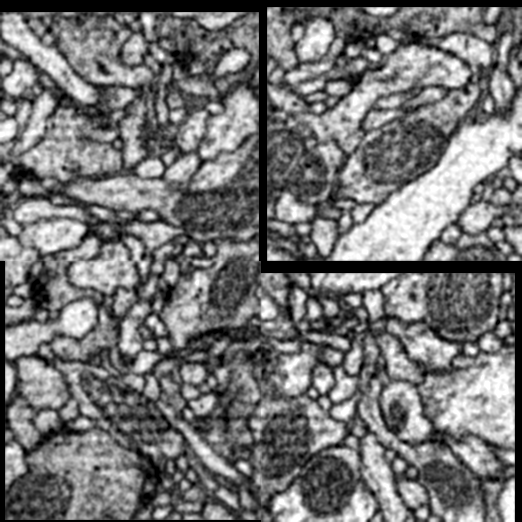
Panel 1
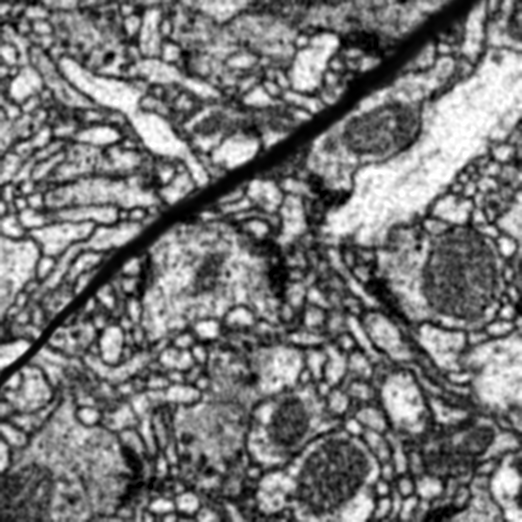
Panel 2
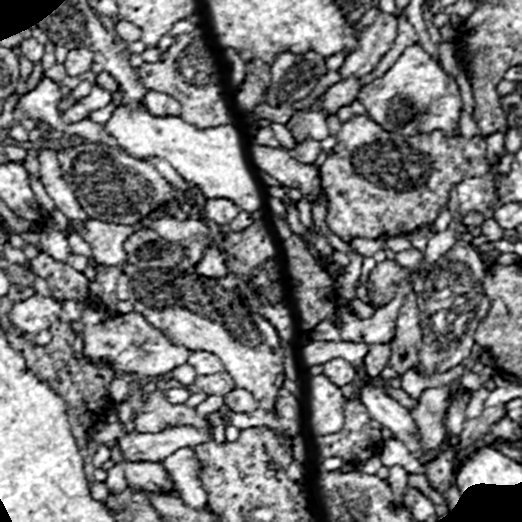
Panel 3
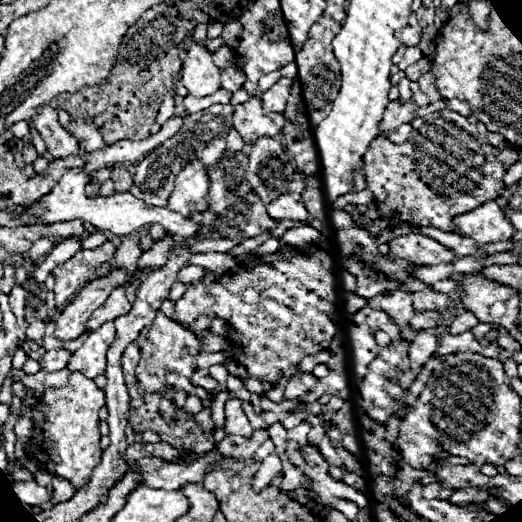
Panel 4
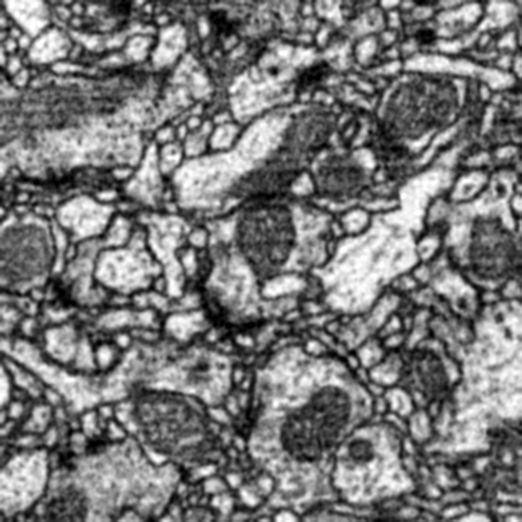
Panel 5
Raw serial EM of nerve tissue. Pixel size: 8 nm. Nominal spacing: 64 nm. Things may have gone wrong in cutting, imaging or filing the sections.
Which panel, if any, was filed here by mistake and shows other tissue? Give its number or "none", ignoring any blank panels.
none

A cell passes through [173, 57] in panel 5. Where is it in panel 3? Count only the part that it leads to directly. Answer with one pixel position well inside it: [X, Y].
[145, 446]

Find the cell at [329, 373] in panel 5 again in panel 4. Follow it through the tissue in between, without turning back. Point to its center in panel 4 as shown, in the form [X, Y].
[384, 390]

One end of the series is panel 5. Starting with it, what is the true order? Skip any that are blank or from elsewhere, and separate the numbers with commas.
5, 3, 1, 2, 4

